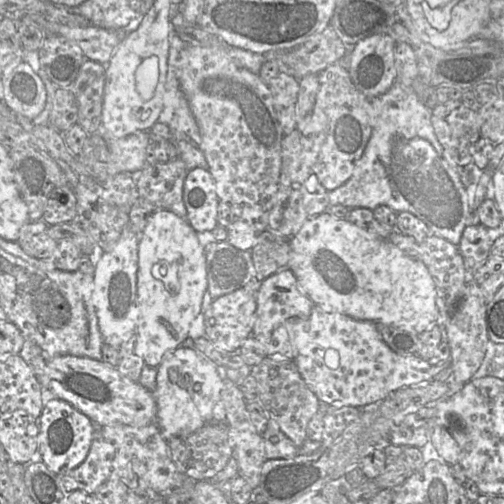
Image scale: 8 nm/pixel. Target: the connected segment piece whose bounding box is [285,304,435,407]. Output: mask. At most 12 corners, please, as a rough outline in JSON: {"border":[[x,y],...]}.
{"border":[[313,306],[285,322],[294,362],[330,406],[427,382],[376,323]]}

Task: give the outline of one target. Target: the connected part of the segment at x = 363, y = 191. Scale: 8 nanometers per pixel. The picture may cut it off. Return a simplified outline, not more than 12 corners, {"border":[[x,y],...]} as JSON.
{"border":[[399,82],[330,205],[410,212],[458,246],[470,213],[432,109]]}

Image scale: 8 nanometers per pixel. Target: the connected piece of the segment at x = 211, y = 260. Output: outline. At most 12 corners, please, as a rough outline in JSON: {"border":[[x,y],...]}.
{"border":[[226,241],[205,247],[212,299],[256,279],[252,253]]}

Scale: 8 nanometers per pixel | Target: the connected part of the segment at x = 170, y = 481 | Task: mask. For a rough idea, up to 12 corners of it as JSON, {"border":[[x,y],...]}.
{"border":[[156,422],[95,426],[66,493],[110,479],[167,494],[177,470]]}

